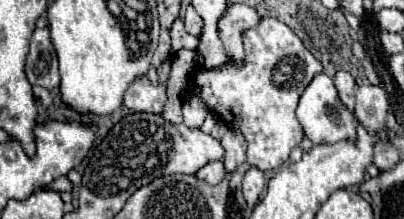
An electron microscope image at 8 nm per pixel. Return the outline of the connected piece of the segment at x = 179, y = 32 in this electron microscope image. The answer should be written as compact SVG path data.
M176 18L176 20L174 20L170 32L172 32L172 50L174 50L174 52L178 52L178 50L184 48L192 51L197 50L199 38L186 33L184 20L182 20L182 18Z

